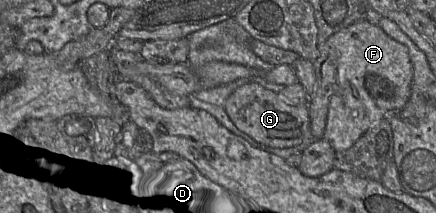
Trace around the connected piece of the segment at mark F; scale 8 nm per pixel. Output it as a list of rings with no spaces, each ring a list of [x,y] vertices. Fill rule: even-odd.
[[[366,20],[333,34],[326,43],[337,58],[337,81],[323,138],[337,153],[351,148],[366,131],[405,107],[411,97],[413,66],[406,46]]]

